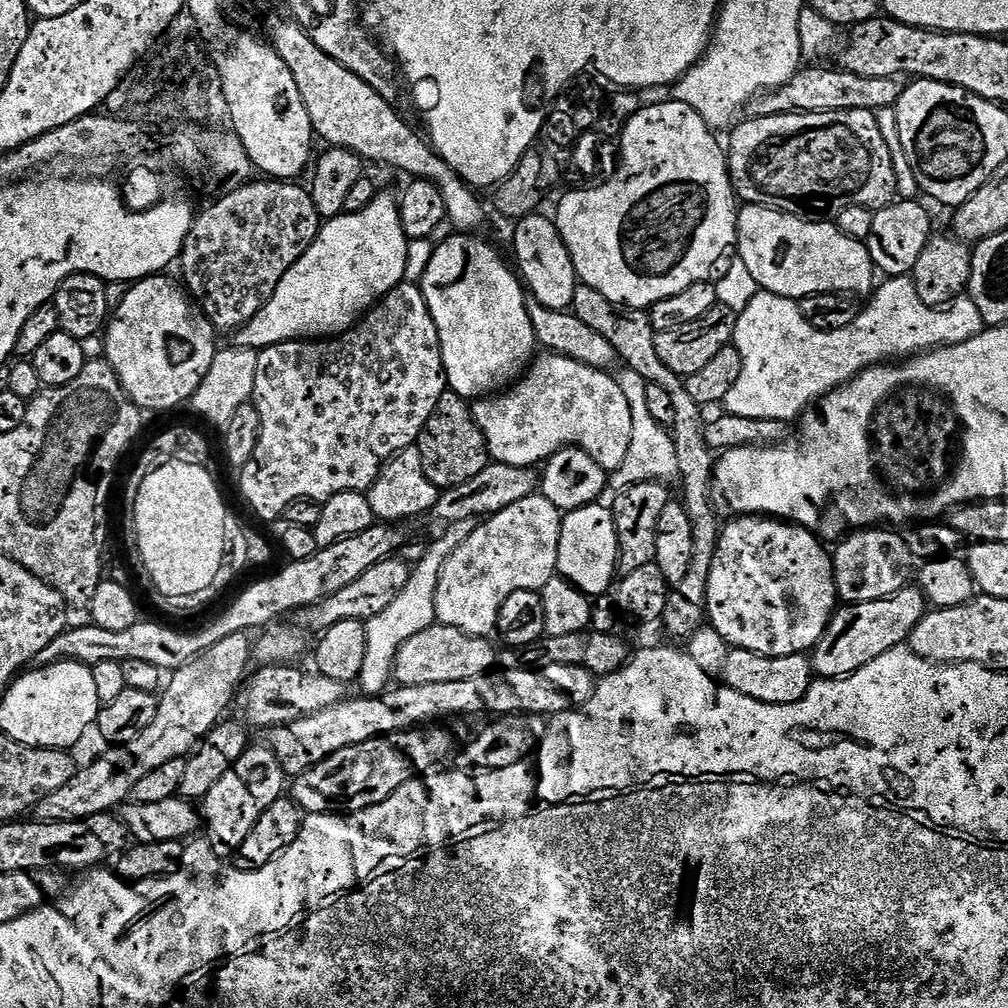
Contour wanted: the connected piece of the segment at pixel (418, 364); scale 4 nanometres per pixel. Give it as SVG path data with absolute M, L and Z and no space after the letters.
M407 282L387 292L381 300L376 301L375 306L364 313L359 322L338 336L318 340L287 340L269 348L259 349L259 353L258 374L254 377L251 399L251 403L255 404L258 410L258 418L262 418L258 450L254 450L254 458L250 458L248 465L239 469L238 476L240 476L240 492L244 495L245 502L256 511L256 516L260 520L277 519L279 521L284 509L299 500L323 502L334 494L343 492L367 493L378 478L381 468L402 450L415 445L417 438L420 437L422 426L426 426L430 414L434 414L434 406L438 406L438 398L442 398L442 394L448 388L448 379L442 362L442 350L438 342L438 330L426 306L424 291L417 285Z

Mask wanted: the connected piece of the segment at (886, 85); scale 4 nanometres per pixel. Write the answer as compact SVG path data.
M804 66L782 86L765 92L751 100L746 106L749 117L785 116L791 112L806 114L826 114L842 110L870 110L877 113L881 108L895 105L897 98L903 94L905 85L895 76L890 78L862 78L858 74L836 68L816 68L820 66Z

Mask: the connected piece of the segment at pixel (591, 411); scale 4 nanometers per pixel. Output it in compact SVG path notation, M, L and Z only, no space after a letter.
M537 355L507 390L471 405L472 417L486 438L489 457L497 464L530 468L543 465L564 448L581 448L605 473L616 472L622 466L622 458L626 458L626 450L630 450L630 405L622 394L622 386L607 371L591 368L570 357L542 355Z

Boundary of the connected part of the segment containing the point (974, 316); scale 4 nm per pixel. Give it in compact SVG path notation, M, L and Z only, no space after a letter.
M911 275L889 276L883 282L885 284L881 288L879 285L871 293L867 301L869 304L865 308L863 305L857 311L854 322L845 328L810 326L810 322L802 318L797 301L787 300L773 292L757 291L756 296L750 298L750 306L746 306L746 310L742 310L736 318L732 344L740 355L740 373L738 382L734 382L734 386L730 386L730 394L726 394L723 411L738 418L795 421L835 388L841 388L875 364L892 362L897 358L911 358L921 352L931 352L934 348L950 344L961 344L977 336L986 327L982 314L978 314L978 306L974 306L972 297L967 294L959 296L947 308L931 308L922 302L922 298L918 298L918 290Z

